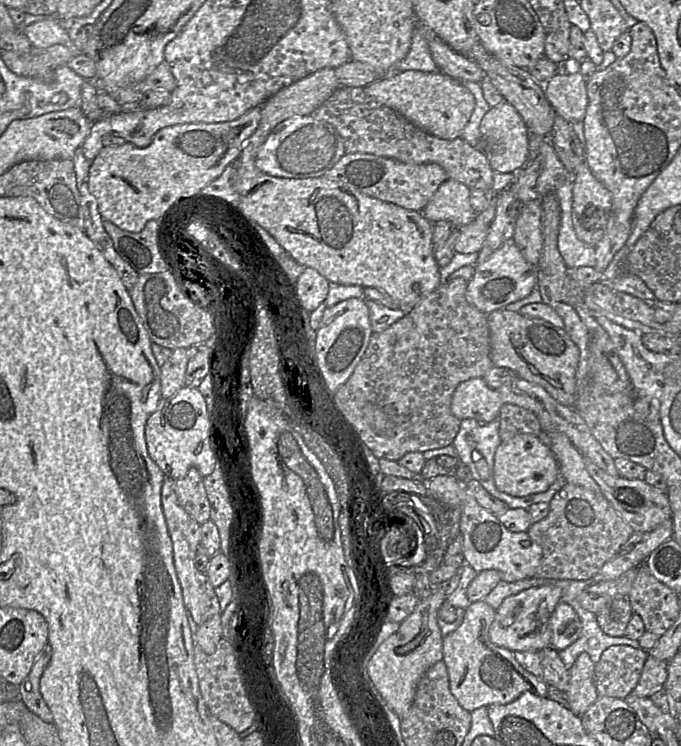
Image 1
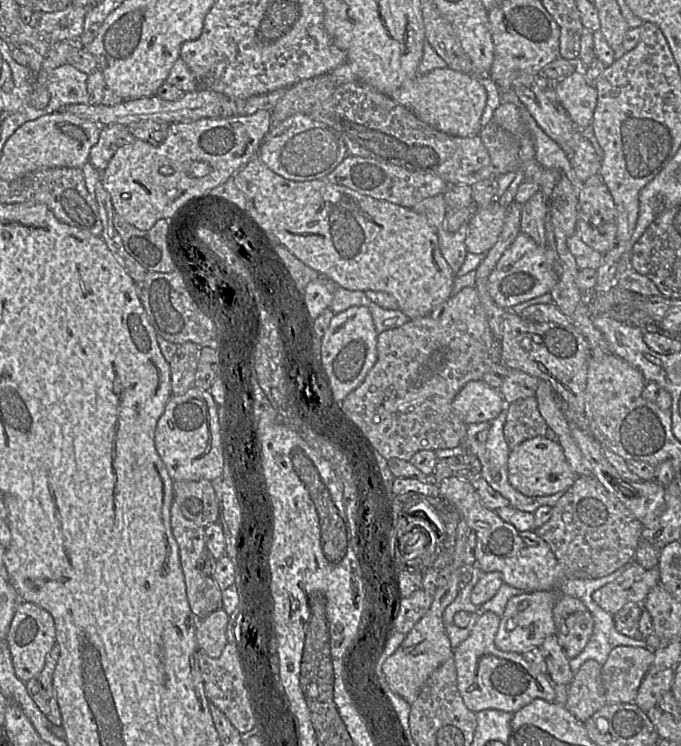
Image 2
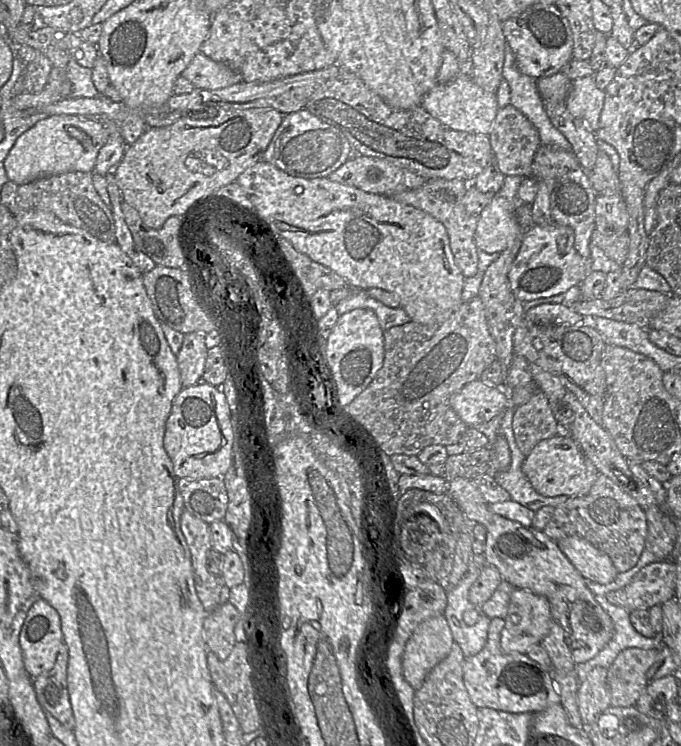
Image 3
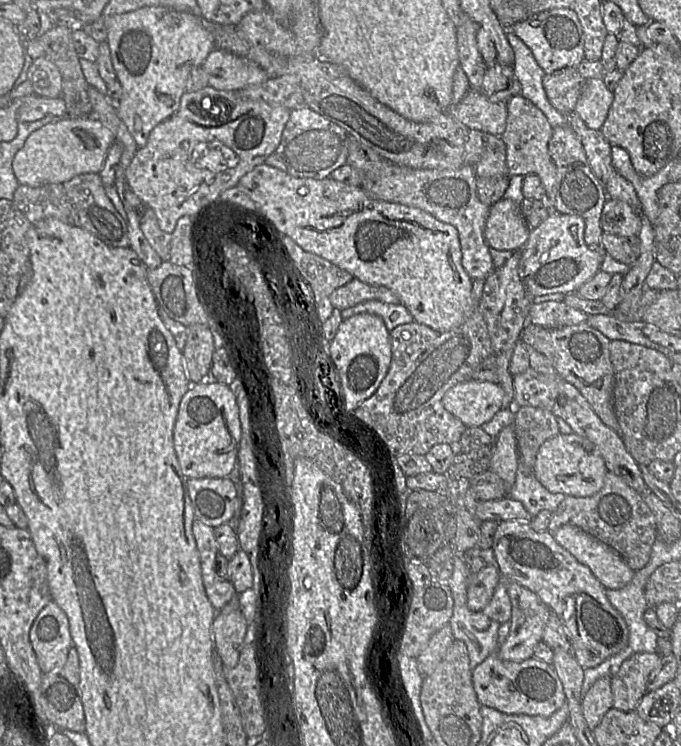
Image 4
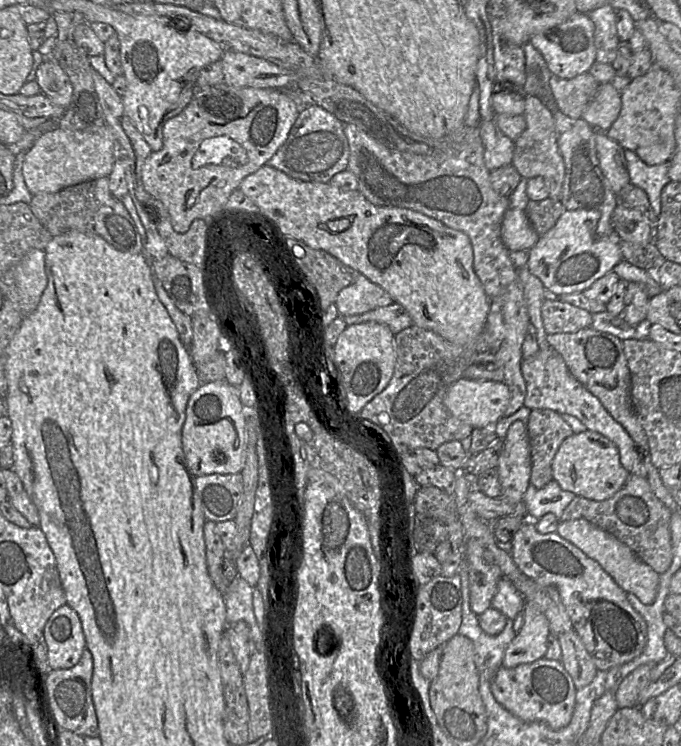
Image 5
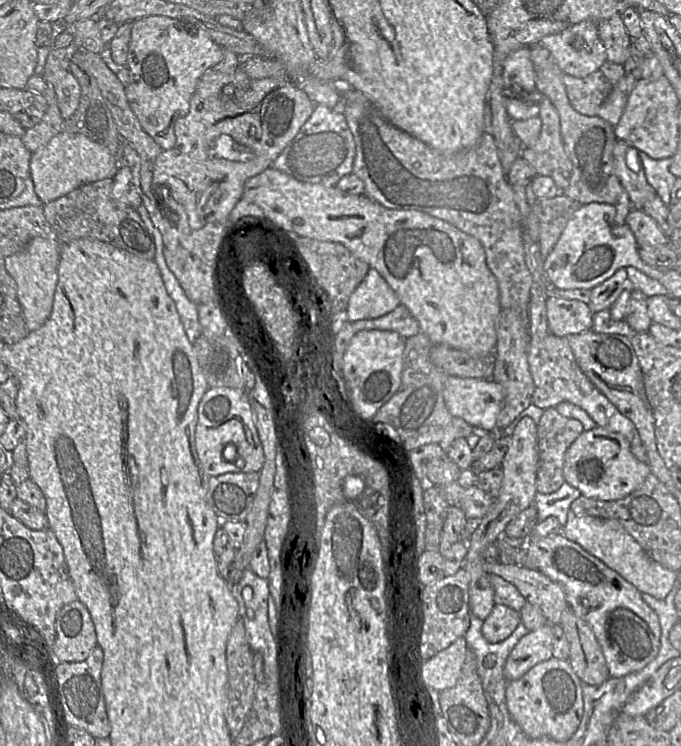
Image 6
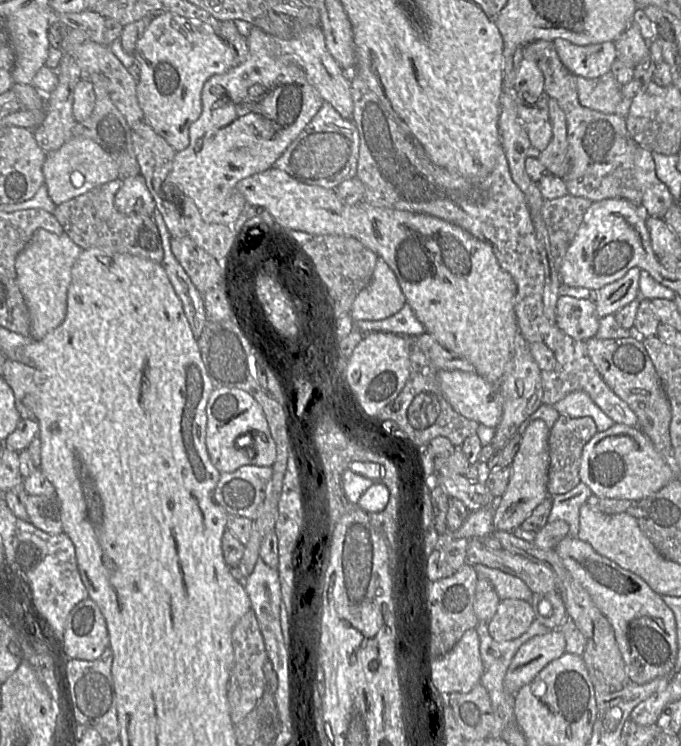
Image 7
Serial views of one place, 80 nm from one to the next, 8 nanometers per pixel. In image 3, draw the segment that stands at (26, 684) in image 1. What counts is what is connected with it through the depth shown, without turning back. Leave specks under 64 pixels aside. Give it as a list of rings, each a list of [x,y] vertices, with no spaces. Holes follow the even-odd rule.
[[[68,647],[59,648],[53,668],[32,678],[37,700],[65,728],[73,730],[75,719],[67,689]]]

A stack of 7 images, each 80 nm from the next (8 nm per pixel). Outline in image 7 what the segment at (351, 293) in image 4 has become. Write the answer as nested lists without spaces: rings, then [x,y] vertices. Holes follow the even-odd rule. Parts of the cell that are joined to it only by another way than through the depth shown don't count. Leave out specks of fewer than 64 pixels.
[[[379,257],[370,283],[355,298],[349,315],[354,321],[378,321],[393,316],[405,304],[394,272]]]

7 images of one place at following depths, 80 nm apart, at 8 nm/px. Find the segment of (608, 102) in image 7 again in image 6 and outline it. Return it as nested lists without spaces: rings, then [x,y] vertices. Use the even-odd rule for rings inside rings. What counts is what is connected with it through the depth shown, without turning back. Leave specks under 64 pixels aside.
[[[600,71],[583,78],[564,74],[563,82],[572,107],[586,116],[596,116],[600,106],[615,87]]]

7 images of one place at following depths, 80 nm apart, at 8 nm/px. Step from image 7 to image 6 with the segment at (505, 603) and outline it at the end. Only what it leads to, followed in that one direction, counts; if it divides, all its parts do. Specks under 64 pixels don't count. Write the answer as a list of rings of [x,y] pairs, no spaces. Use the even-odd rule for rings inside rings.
[[[495,604],[491,613],[483,621],[482,634],[488,642],[499,643],[511,636],[520,623],[520,611]]]

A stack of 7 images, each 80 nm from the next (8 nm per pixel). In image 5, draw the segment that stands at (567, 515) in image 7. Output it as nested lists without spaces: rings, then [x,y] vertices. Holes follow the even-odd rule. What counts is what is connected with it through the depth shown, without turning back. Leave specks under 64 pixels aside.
[[[553,480],[541,489],[530,484],[522,502],[527,508],[531,521],[538,520],[547,513],[553,513],[559,520],[564,509],[575,497],[575,494],[563,490]]]

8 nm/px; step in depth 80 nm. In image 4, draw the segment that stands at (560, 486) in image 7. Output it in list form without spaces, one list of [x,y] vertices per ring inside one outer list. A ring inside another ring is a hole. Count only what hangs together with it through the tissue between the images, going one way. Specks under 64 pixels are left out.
[[[539,407],[517,408],[512,425],[517,438],[518,451],[526,467],[533,470],[541,445],[560,434],[557,419],[552,412]]]

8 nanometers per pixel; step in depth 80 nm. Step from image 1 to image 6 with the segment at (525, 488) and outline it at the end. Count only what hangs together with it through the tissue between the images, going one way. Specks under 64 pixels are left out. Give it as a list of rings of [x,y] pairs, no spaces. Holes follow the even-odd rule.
[[[596,427],[584,431],[569,447],[564,458],[563,474],[566,483],[578,489],[583,496],[614,501],[638,489],[652,473],[648,463],[634,456],[631,444],[623,435]]]

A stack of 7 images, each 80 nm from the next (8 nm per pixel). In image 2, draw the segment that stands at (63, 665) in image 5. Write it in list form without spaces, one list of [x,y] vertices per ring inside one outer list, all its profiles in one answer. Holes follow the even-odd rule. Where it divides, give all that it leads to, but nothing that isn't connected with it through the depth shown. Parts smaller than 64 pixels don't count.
[[[22,602],[16,608],[6,643],[17,678],[24,683],[28,682],[42,671],[46,655],[56,643],[55,623],[52,615],[33,602]]]

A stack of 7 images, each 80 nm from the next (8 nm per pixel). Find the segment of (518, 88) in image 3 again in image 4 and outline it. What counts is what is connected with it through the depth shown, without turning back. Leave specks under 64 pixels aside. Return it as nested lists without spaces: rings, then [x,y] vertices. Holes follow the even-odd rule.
[[[507,31],[507,39],[515,55],[512,69],[519,81],[520,96],[538,107],[553,128],[566,125],[564,115],[557,111],[547,98],[543,87],[543,77],[546,73],[537,63],[531,50],[511,31]]]

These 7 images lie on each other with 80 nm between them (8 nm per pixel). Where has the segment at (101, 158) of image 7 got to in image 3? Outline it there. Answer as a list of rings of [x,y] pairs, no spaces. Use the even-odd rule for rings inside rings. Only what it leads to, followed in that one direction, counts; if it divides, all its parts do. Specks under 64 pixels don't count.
[[[50,115],[16,140],[4,161],[7,177],[11,182],[27,184],[68,172],[94,172],[99,150],[110,134],[110,129],[98,121],[75,115]]]

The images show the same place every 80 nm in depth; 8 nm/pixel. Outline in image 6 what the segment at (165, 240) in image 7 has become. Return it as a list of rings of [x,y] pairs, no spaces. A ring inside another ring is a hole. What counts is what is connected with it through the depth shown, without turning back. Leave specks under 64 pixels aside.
[[[154,225],[153,237],[155,243],[155,256],[153,260],[159,269],[167,293],[176,305],[176,309],[183,324],[187,338],[190,343],[193,344],[201,335],[197,305],[186,296],[177,278],[168,268],[164,256],[162,236]]]

